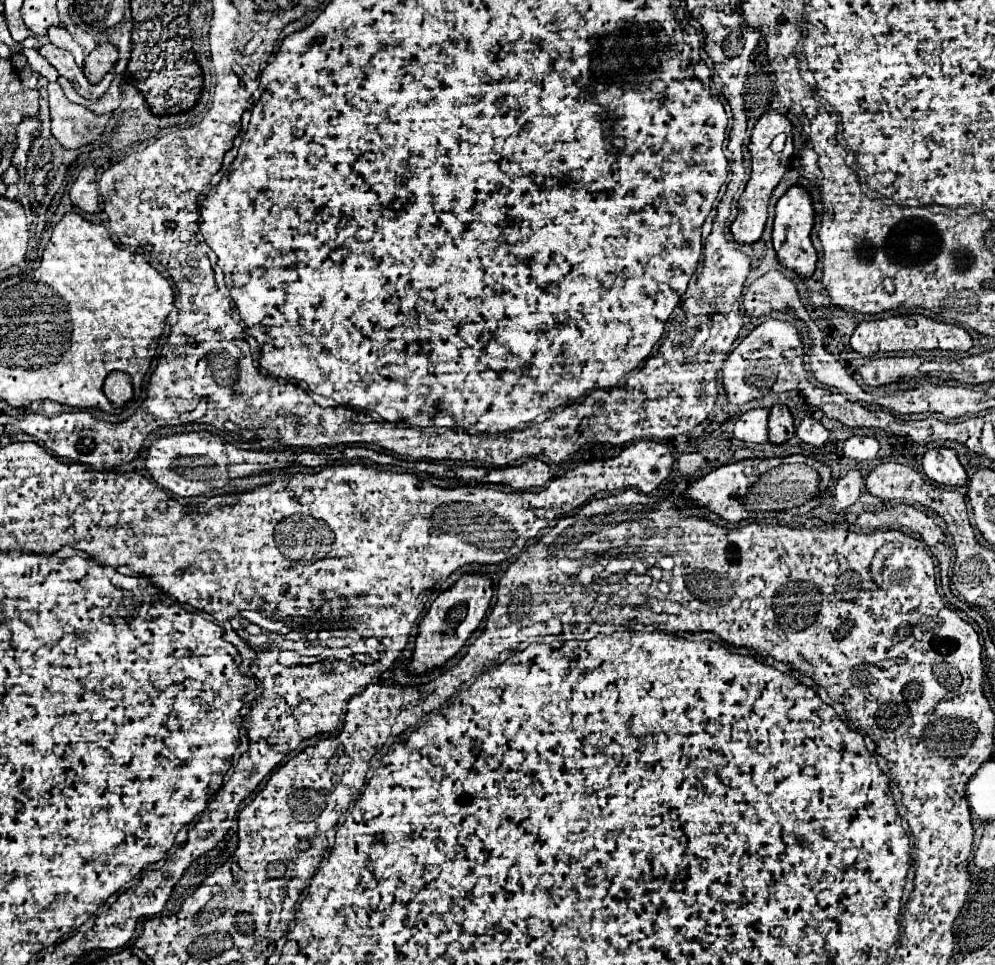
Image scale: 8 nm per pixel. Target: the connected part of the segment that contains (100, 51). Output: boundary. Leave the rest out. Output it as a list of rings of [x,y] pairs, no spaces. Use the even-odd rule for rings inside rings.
[[[99,44],[95,50],[91,50],[87,56],[85,56],[85,66],[83,66],[83,72],[87,76],[89,82],[97,82],[101,80],[101,76],[105,76],[113,64],[119,60],[119,52],[113,44]]]

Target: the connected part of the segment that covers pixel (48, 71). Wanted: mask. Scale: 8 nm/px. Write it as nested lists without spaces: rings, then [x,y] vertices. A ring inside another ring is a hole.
[[[23,48],[23,54],[25,54],[25,58],[27,58],[27,62],[31,64],[31,70],[35,72],[35,74],[39,74],[39,76],[45,76],[47,80],[51,80],[51,82],[59,82],[61,84],[61,80],[63,80],[63,76],[45,60],[45,58],[41,58],[39,56],[39,52],[37,50],[29,50],[29,48]]]

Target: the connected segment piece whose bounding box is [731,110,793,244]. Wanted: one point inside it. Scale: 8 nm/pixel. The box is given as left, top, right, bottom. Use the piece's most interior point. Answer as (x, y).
(768, 168)

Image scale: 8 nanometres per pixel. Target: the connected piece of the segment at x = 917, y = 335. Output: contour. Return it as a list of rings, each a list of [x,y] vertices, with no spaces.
[[[903,314],[903,316],[889,316],[879,320],[877,318],[861,320],[851,336],[851,346],[863,356],[873,356],[877,352],[893,352],[893,350],[931,350],[931,348],[965,352],[973,346],[973,338],[965,328],[957,324],[945,324],[925,314]]]

